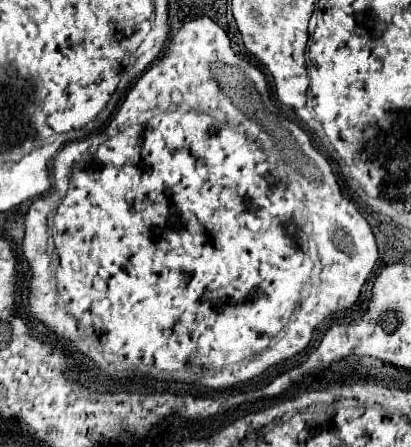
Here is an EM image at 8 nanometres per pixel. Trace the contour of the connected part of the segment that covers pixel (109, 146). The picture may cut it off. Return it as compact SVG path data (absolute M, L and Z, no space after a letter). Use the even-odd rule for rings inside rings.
M209 17L187 21L179 29L179 33L171 39L171 45L165 57L153 63L151 69L147 69L143 77L137 79L137 83L131 87L125 101L119 105L117 113L112 117L107 127L104 126L103 129L91 133L83 140L68 142L55 153L49 163L49 173L54 182L49 193L33 200L29 207L29 213L25 215L27 235L23 243L23 255L27 257L31 265L31 275L33 275L31 295L29 295L31 313L39 321L47 323L57 335L73 341L79 351L93 357L105 373L115 375L118 379L146 376L159 381L196 383L205 388L222 391L227 389L226 387L237 384L237 381L249 381L257 377L269 365L283 361L289 355L301 353L311 341L313 329L325 317L337 311L345 311L357 301L359 291L379 257L375 235L364 216L369 216L371 213L381 215L381 213L374 212L346 184L344 175L341 173L346 170L346 165L345 168L341 168L337 162L329 158L327 161L321 155L323 145L319 137L309 132L309 127L297 118L294 111L283 105L276 94L271 93L266 77L259 67L251 65L249 61L233 53L227 33L215 21L211 21Z

